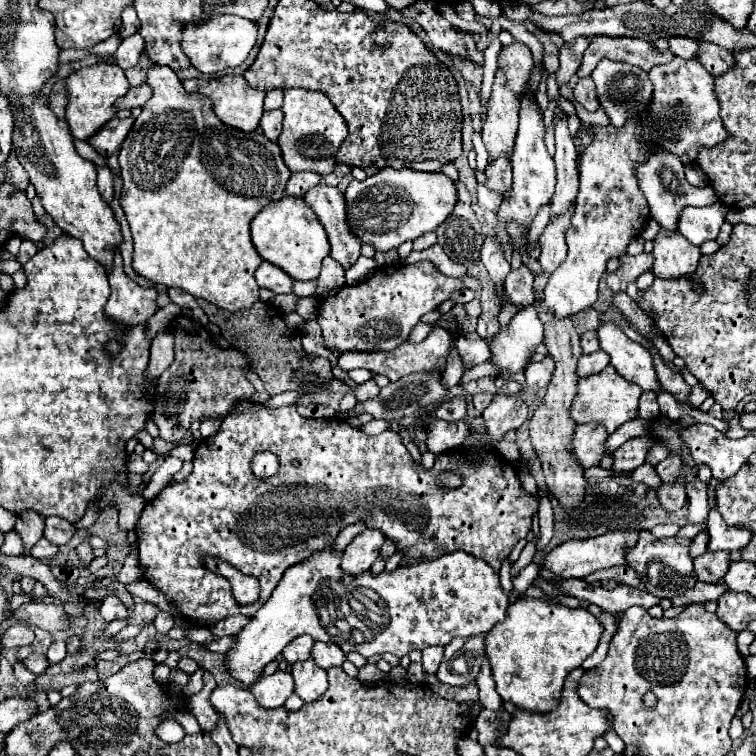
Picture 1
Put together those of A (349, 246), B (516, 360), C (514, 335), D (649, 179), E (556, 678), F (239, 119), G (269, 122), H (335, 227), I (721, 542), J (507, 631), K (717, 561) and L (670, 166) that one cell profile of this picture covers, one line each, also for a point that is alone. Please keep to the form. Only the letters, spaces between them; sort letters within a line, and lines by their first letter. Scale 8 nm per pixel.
A H
B C
D L
E J
F
G
I
K

